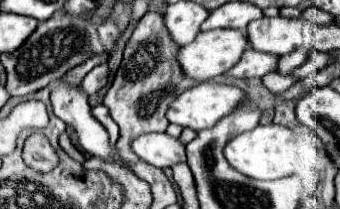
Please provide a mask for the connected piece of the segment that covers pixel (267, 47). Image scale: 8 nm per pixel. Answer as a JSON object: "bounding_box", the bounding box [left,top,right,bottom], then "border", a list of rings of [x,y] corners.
{"bounding_box":[247,18,303,56],"border":[[[259,18],[247,26],[247,42],[253,50],[283,56],[303,44],[303,24],[297,18]]]}

